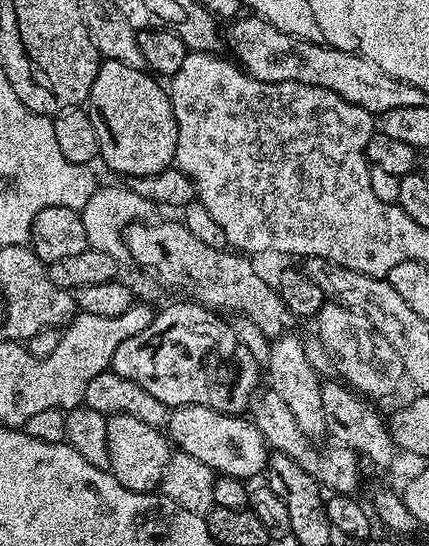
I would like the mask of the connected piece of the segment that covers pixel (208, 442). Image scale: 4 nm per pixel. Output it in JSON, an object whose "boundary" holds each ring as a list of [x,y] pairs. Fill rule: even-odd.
{"boundary":[[[177,405],[168,414],[166,433],[179,452],[194,455],[194,459],[206,463],[213,473],[249,479],[265,472],[270,453],[255,423],[244,419],[240,415],[214,411],[201,405]]]}

